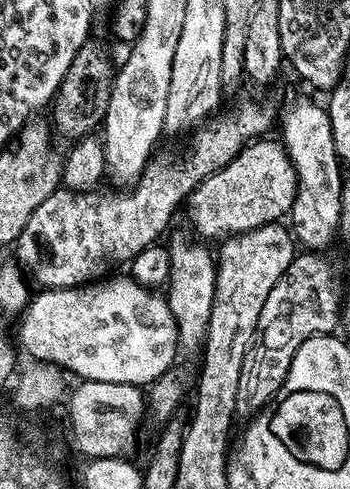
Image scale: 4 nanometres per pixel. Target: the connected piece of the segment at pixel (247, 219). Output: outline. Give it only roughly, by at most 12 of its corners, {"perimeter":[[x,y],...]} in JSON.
{"perimeter":[[257,139],[187,198],[201,237],[282,220],[297,176]]}

